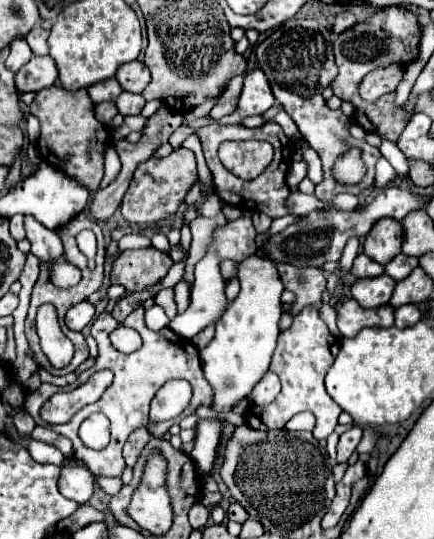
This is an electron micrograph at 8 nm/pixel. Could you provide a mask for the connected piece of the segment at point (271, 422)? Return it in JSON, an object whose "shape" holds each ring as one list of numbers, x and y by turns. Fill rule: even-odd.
{"shape":[[304,306,296,316,288,330,280,332,278,348,272,358,270,370,274,370,282,382,282,392,276,396,274,402,268,406,262,406,262,412,248,412,246,422,254,428,284,428,284,424,298,412,312,412,316,416,316,428,314,436,318,440,324,440,328,434,334,432,338,424,338,416,342,408,328,396,324,388,324,376,328,368,334,364,338,354,338,338,330,334,328,326,322,322,320,312,316,306]]}

